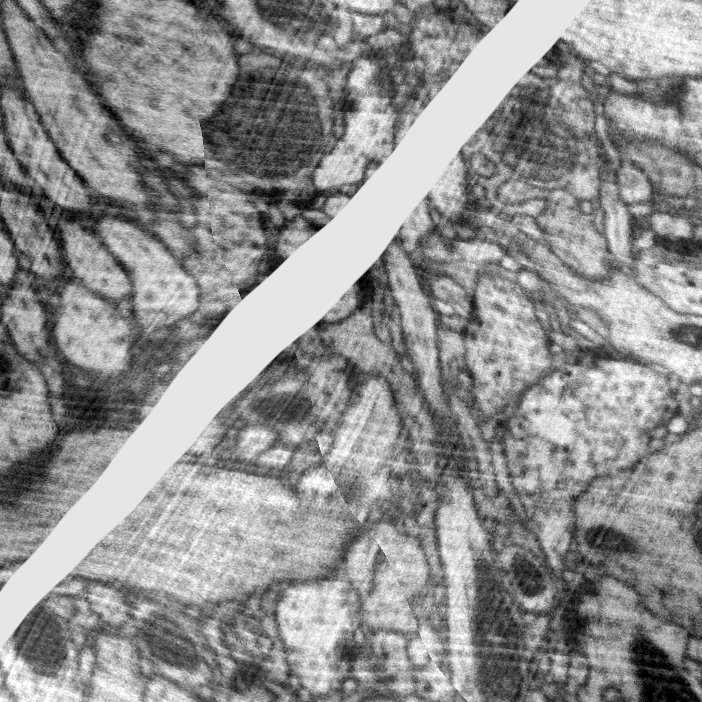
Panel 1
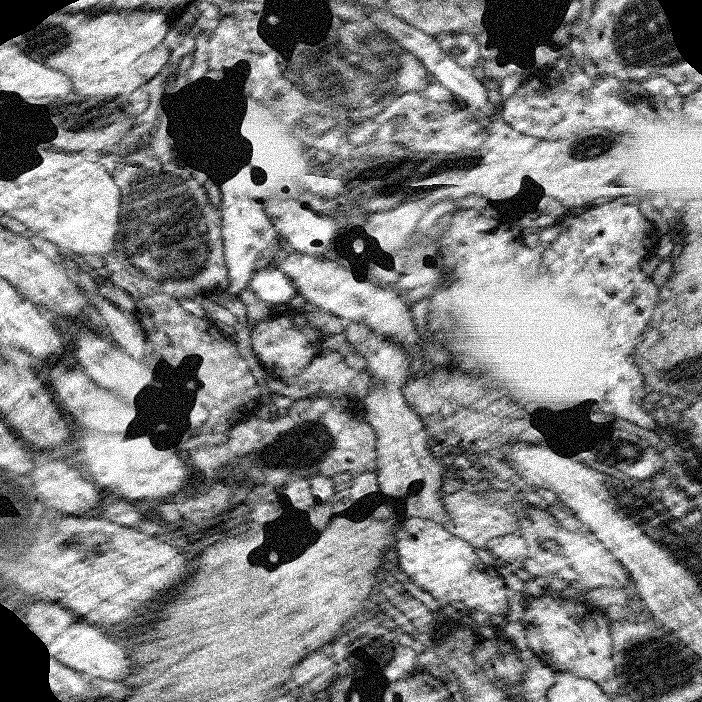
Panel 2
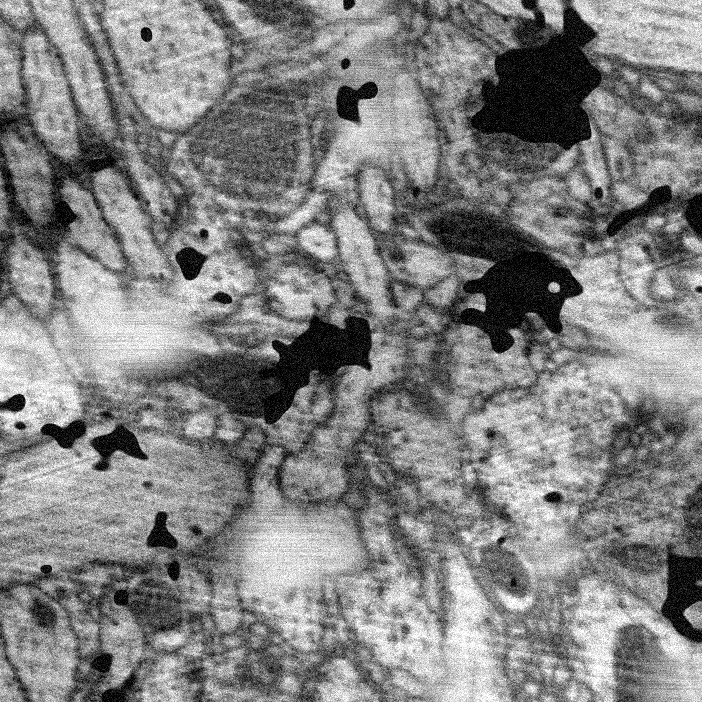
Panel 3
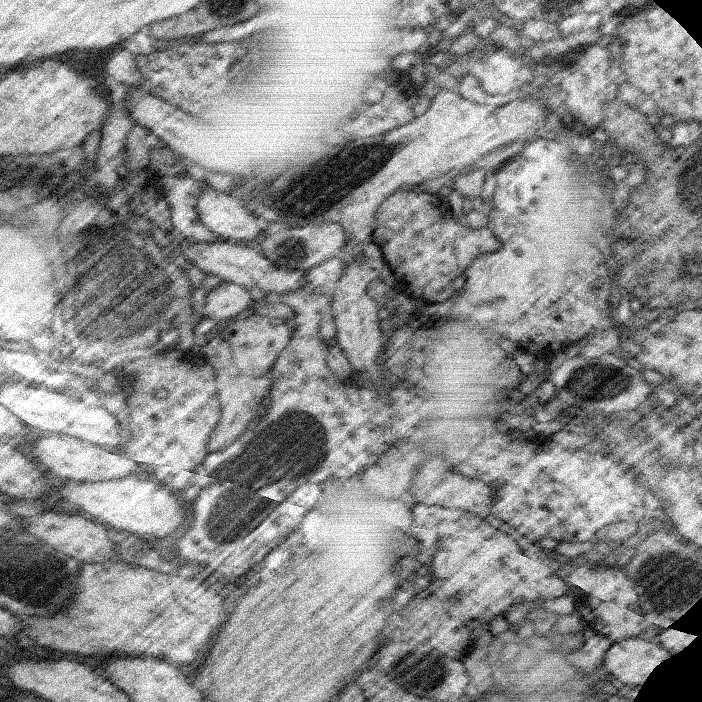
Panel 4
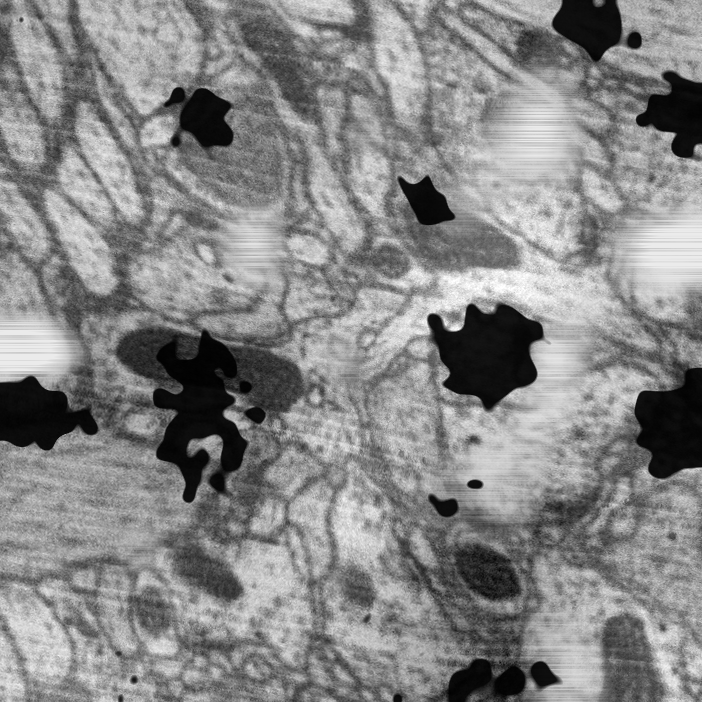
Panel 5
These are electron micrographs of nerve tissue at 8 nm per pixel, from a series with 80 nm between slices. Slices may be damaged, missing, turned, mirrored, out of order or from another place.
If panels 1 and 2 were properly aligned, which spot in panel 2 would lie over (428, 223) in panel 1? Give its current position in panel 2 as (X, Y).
(339, 226)

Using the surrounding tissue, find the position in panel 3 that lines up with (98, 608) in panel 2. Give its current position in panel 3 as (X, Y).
(9, 430)

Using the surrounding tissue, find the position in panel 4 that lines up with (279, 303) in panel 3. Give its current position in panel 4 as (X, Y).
(253, 367)

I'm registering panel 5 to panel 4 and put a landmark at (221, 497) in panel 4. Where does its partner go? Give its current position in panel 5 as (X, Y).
(165, 332)

